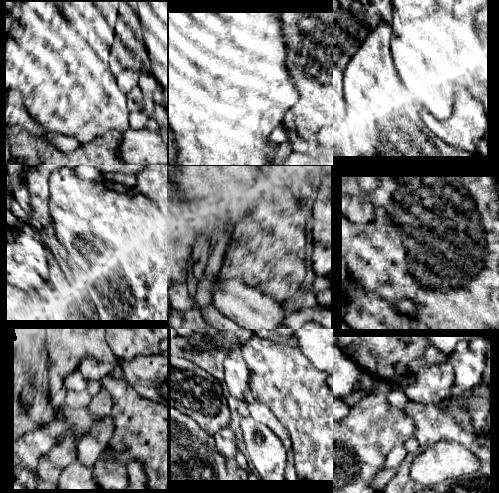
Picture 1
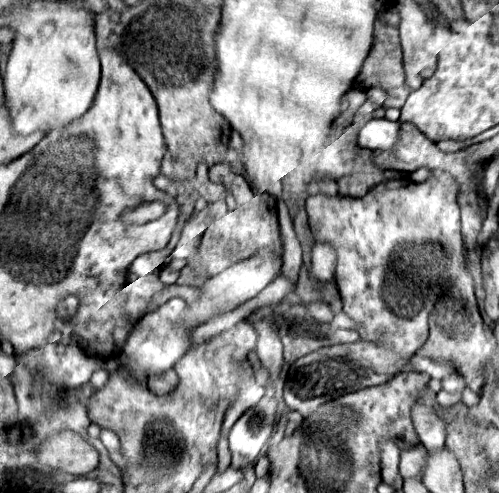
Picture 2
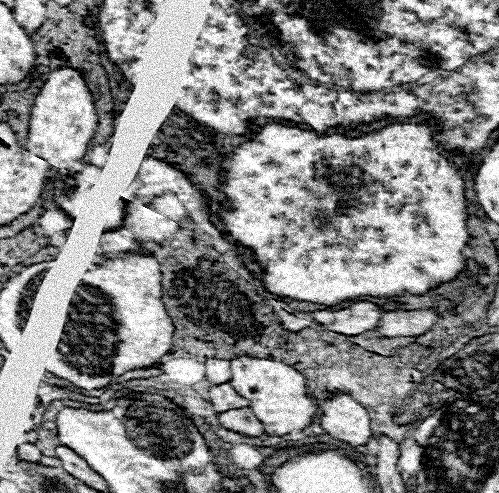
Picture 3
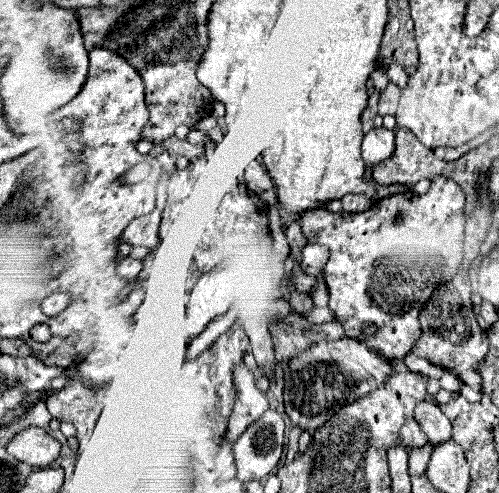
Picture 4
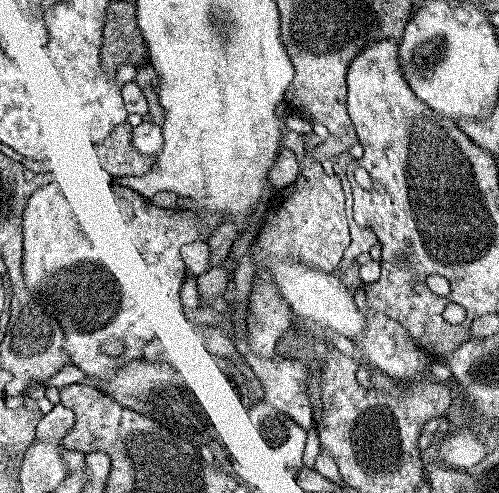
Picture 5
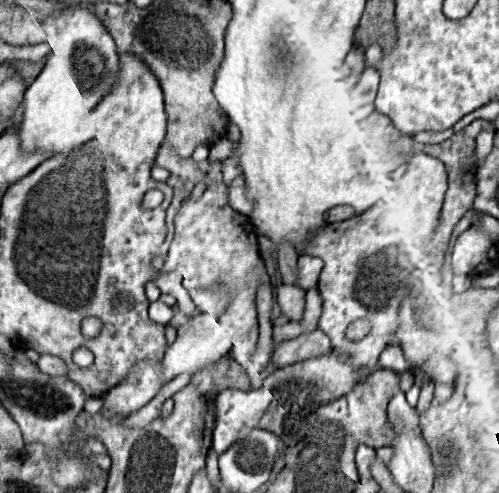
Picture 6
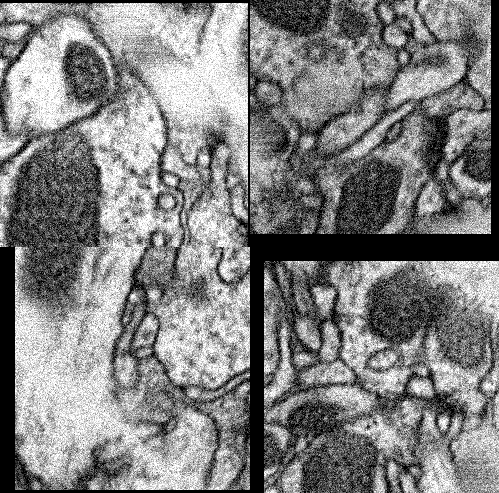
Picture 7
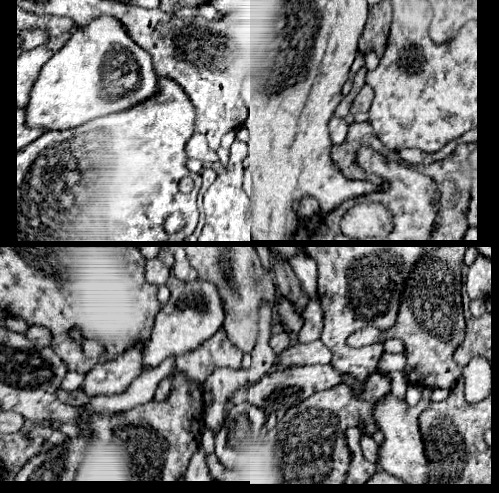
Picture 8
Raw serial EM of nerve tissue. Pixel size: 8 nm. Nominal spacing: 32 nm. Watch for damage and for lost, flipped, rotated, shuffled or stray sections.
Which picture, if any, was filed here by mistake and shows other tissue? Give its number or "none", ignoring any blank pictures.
3

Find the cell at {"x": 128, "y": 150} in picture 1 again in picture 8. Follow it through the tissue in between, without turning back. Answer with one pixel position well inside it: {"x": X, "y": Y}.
{"x": 339, "y": 131}

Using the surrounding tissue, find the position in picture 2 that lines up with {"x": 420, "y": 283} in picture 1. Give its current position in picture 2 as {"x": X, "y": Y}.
{"x": 60, "y": 276}

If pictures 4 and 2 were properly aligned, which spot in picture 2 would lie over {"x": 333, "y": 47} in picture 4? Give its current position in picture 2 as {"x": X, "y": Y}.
{"x": 309, "y": 60}

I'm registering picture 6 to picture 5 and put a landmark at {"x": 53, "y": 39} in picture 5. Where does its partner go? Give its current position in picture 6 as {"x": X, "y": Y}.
{"x": 439, "y": 12}

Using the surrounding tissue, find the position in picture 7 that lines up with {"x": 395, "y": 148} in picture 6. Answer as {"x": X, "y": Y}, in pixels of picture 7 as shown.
{"x": 167, "y": 399}

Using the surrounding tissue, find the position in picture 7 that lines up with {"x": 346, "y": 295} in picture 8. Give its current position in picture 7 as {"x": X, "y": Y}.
{"x": 366, "y": 315}

